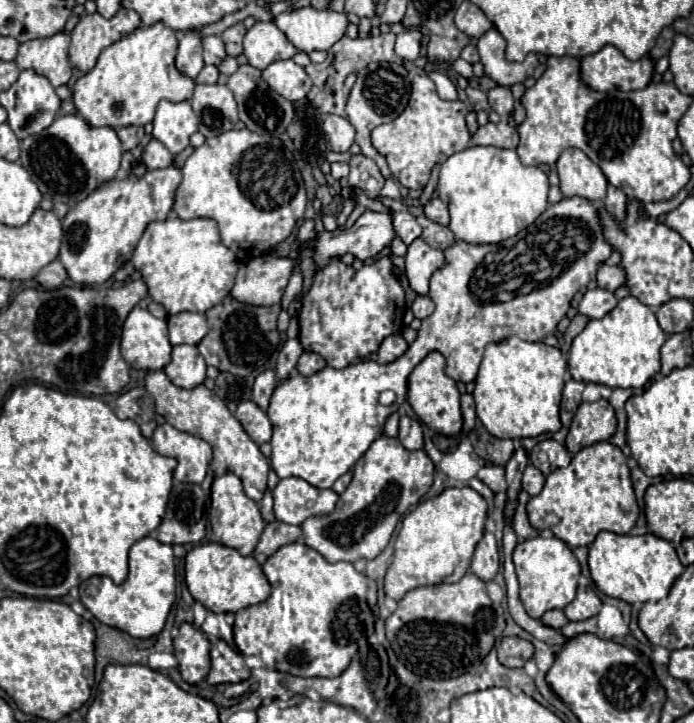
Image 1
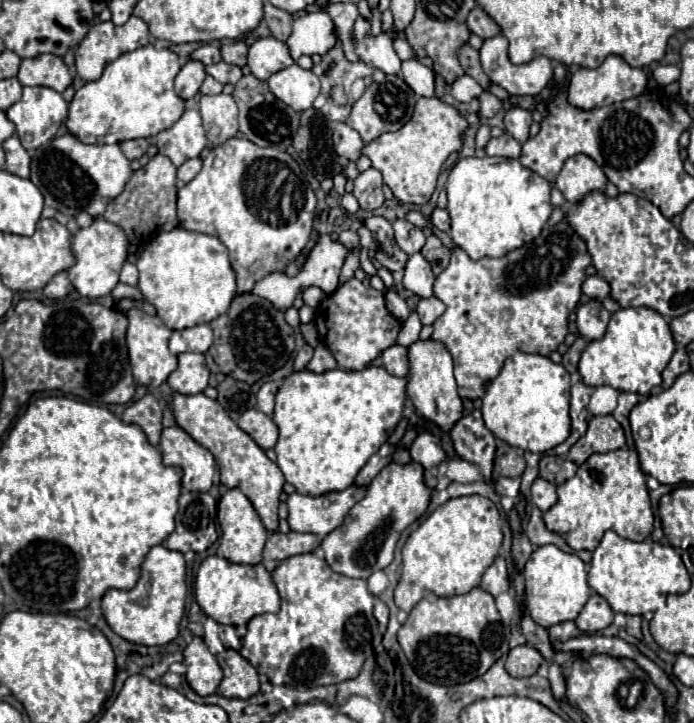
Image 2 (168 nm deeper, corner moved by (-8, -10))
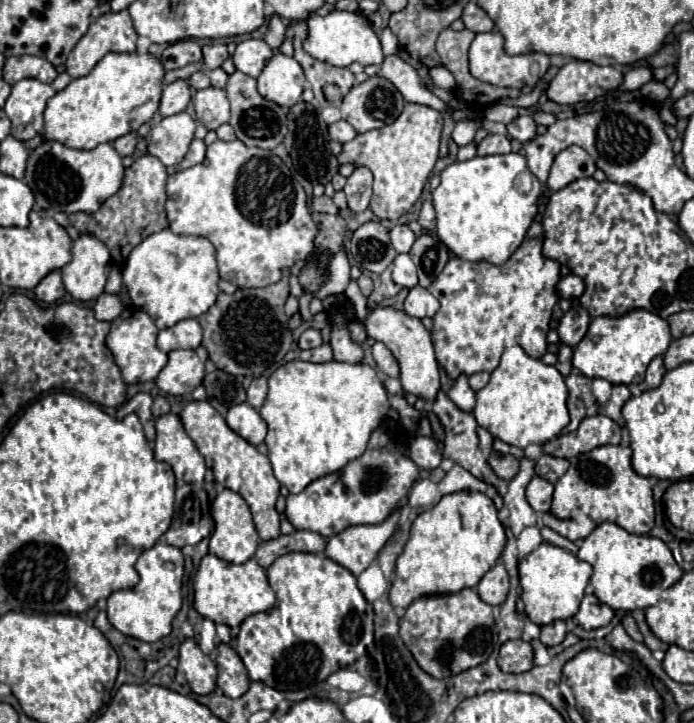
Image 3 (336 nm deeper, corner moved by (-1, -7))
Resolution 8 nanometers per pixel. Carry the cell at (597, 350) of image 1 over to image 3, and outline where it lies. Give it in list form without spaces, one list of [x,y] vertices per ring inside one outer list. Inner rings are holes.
[[[632,310],[618,318],[600,316],[590,322],[586,336],[574,348],[574,368],[588,378],[604,378],[610,384],[640,384],[652,358],[662,356],[672,342],[668,322],[648,310]]]

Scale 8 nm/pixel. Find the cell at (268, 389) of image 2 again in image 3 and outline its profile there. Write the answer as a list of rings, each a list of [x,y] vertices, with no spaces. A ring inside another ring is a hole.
[[[260,376],[260,378],[254,378],[248,386],[248,404],[256,410],[260,410],[260,406],[264,404],[266,400],[266,392],[268,392],[268,384],[266,384],[266,378]]]

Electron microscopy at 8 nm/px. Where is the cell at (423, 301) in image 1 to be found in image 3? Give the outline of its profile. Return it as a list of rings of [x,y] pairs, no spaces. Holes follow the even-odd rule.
[[[414,286],[410,288],[410,294],[408,298],[404,300],[404,312],[408,316],[414,316],[414,318],[426,318],[426,316],[434,316],[440,308],[440,302],[438,298],[434,298],[426,288],[422,286]]]

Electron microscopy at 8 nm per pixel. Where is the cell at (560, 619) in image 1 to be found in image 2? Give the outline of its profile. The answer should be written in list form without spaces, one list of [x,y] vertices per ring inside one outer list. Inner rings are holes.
[[[565,621],[565,623],[557,623],[557,625],[549,627],[547,631],[549,631],[551,641],[567,641],[569,637],[573,637],[575,629],[577,629],[577,627],[575,627],[573,621]]]

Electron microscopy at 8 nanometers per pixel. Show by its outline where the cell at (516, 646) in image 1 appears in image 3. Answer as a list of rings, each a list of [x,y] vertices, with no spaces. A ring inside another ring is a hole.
[[[508,640],[500,646],[498,654],[498,666],[502,672],[526,672],[532,664],[532,646],[524,640]]]

